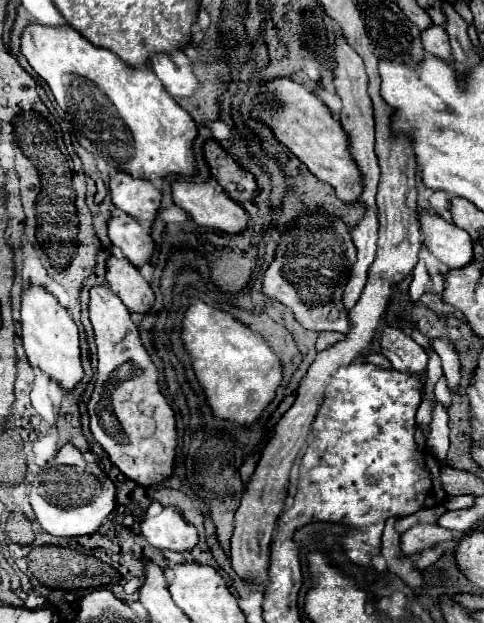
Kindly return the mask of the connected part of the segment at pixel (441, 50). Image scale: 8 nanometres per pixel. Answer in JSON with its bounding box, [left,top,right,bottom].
[422,26,452,62]

